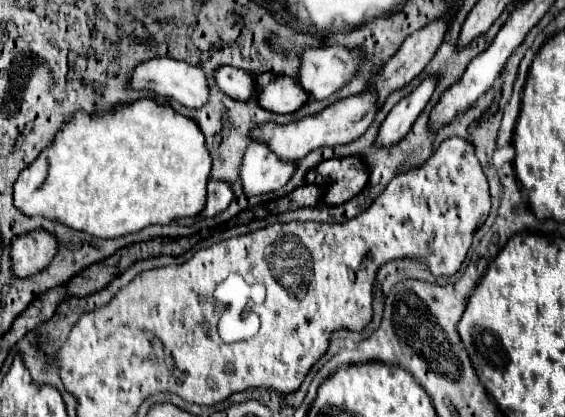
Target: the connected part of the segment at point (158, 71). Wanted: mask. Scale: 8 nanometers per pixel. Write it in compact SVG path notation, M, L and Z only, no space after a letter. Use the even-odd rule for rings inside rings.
M152 58L132 72L132 90L150 90L156 98L178 100L186 108L202 108L208 102L208 82L198 66L176 62L172 58Z

